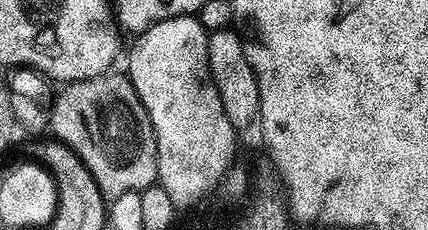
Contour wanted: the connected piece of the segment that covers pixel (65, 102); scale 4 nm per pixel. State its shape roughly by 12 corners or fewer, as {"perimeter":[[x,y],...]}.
{"perimeter":[[123,72],[55,94],[50,133],[113,199],[157,184],[150,115]]}

